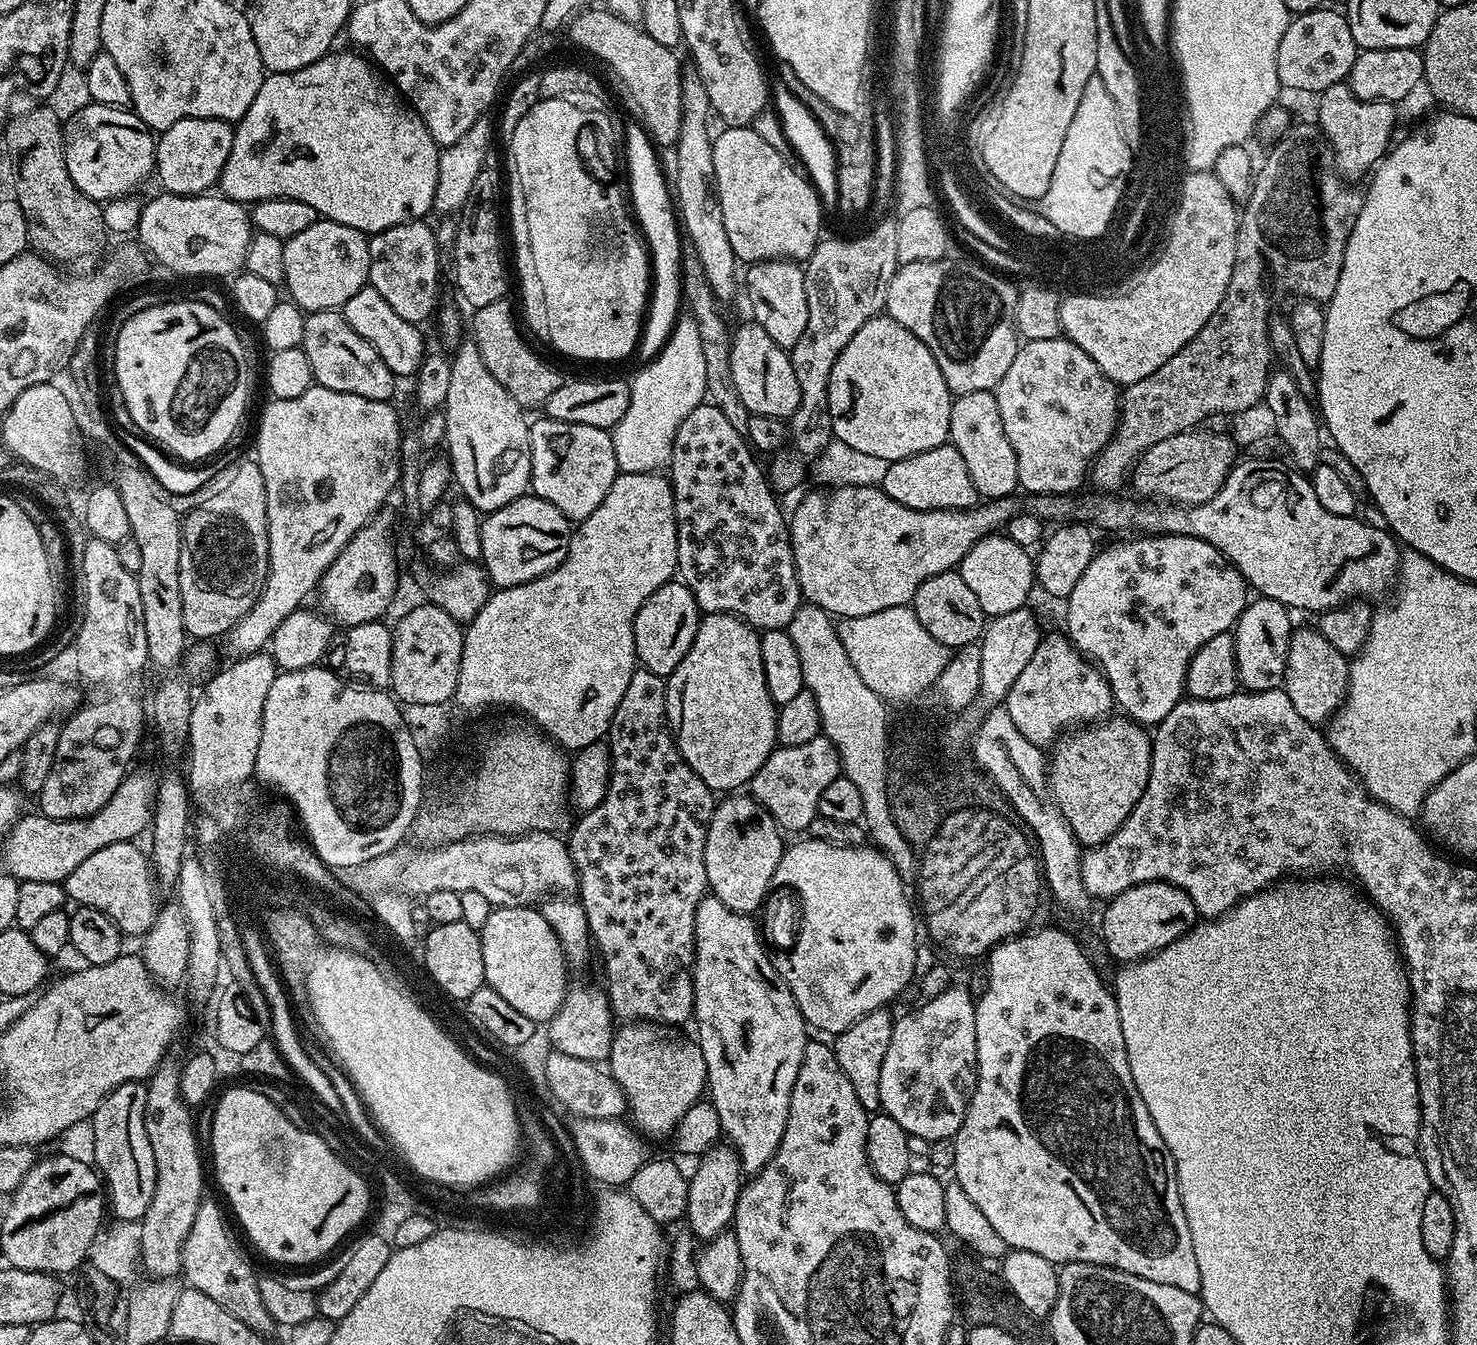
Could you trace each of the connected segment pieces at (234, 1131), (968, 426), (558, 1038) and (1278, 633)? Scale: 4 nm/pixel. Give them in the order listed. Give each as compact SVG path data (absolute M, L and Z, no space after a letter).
M253 1086L253 1088L228 1088L225 1090L224 1093L221 1091L219 1093L220 1101L216 1104L216 1113L212 1116L212 1164L214 1167L216 1167L216 1180L218 1183L220 1183L220 1188L222 1191L224 1191L224 1196L226 1199L228 1199L227 1207L230 1209L232 1207L232 1212L234 1215L236 1215L236 1220L238 1223L241 1224L242 1227L244 1227L244 1232L246 1235L249 1236L250 1239L252 1239L252 1244L254 1247L257 1248L258 1251L261 1252L264 1256L269 1256L272 1260L277 1260L280 1264L304 1264L300 1266L312 1266L315 1265L317 1262L323 1261L325 1257L328 1255L327 1252L332 1252L335 1250L336 1247L339 1246L340 1243L343 1242L344 1239L347 1238L348 1235L351 1234L352 1231L355 1230L356 1227L359 1226L360 1223L364 1220L364 1215L368 1212L368 1184L366 1181L363 1180L362 1177L359 1176L358 1173L355 1172L354 1169L351 1168L348 1164L343 1164L342 1161L339 1160L338 1157L336 1157L336 1152L334 1149L331 1148L330 1145L327 1144L326 1141L323 1140L322 1137L319 1136L316 1132L307 1132L304 1128L299 1128L298 1125L295 1124L294 1121L291 1120L290 1117L287 1116L286 1113L283 1112L282 1109L279 1107L281 1106L277 1101L271 1100L270 1098L266 1098L266 1094L262 1094L260 1092L259 1087Z
M978 390L956 396L950 410L948 438L966 461L966 471L970 473L970 482L974 482L977 497L997 500L1013 495L1020 488L1018 458L1014 446L1010 446L1010 438L1006 438L1006 430L1002 430L1002 414L998 414L995 391Z
M573 983L564 995L558 1014L547 1021L546 1028L548 1040L555 1051L593 1062L607 1061L614 1035L614 1017L607 991L601 985L599 988L596 984Z
M1265 596L1253 599L1244 607L1242 614L1236 619L1232 632L1241 689L1261 692L1283 685L1288 647L1294 631L1291 615L1293 616L1293 613L1287 604Z

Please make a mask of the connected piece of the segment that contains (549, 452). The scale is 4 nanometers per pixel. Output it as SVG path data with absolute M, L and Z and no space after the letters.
M547 418L530 424L531 491L558 509L570 522L585 520L606 498L618 474L609 429Z

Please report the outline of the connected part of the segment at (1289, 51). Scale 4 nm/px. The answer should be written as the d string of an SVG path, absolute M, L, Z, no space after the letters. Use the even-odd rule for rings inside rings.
M1321 6L1293 15L1286 26L1286 34L1282 34L1282 42L1278 42L1278 82L1281 89L1293 88L1296 92L1313 92L1319 94L1335 84L1343 84L1348 79L1354 66L1358 49L1354 42L1354 34L1350 34L1347 15L1343 11L1335 12L1332 8Z

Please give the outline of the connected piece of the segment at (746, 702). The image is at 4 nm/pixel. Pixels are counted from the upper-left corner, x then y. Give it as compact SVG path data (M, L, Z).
M710 612L701 619L698 634L682 662L667 676L666 714L668 727L682 758L716 794L732 794L747 785L758 774L762 762L777 747L776 714L778 706L766 690L766 674L762 670L760 632L745 620L725 612Z

